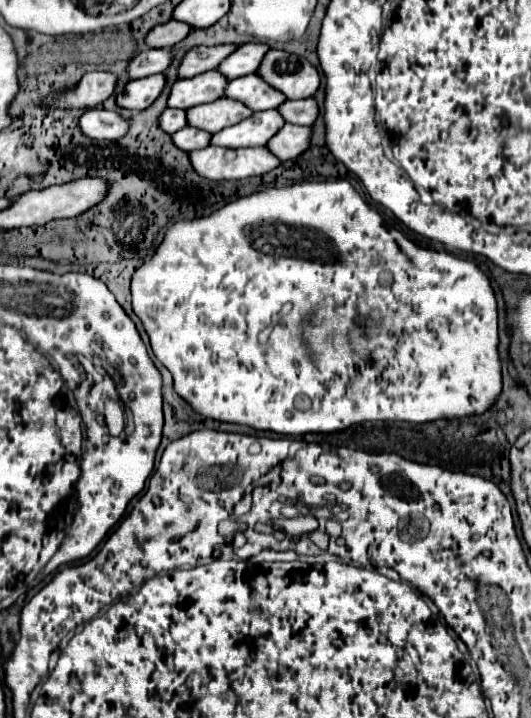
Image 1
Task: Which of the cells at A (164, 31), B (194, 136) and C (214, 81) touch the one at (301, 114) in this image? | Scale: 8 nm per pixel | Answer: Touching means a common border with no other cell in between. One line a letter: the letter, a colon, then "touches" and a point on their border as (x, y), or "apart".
A: apart
B: apart
C: apart

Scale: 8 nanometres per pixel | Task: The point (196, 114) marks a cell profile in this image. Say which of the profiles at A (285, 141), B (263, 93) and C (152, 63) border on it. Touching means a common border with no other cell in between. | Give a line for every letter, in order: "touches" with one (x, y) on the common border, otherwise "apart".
A: apart
B: touches (238, 101)
C: apart

